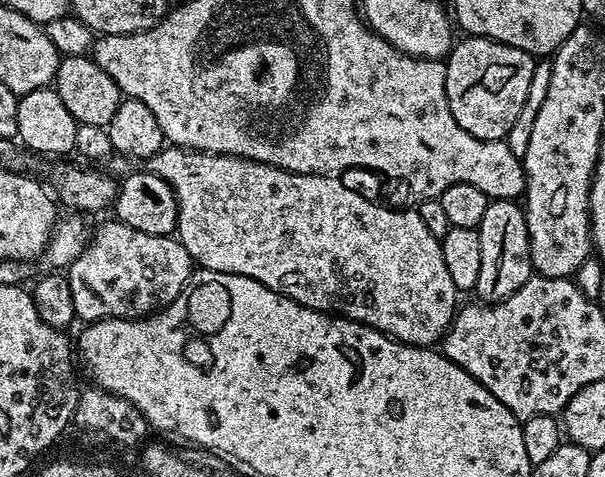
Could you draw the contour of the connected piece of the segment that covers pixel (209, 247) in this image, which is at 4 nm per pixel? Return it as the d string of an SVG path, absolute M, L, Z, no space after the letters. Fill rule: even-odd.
M167 145L159 154L153 154L148 160L148 169L151 174L160 175L168 185L174 189L174 195L178 201L178 229L176 237L184 244L191 263L197 264L204 270L216 272L228 272L248 276L268 288L278 291L285 298L291 298L302 306L313 310L325 311L326 302L331 306L329 309L335 315L348 318L351 322L359 322L370 326L374 330L395 338L398 342L406 342L410 346L433 347L441 343L446 329L454 323L454 316L460 309L460 291L456 284L452 284L452 276L444 265L444 252L442 243L420 220L417 209L393 210L390 206L381 206L362 194L357 194L350 186L337 182L337 177L325 174L297 174L281 170L275 166L265 166L262 162L253 162L247 158L237 158L227 154L205 154L199 150L186 150L182 146Z

